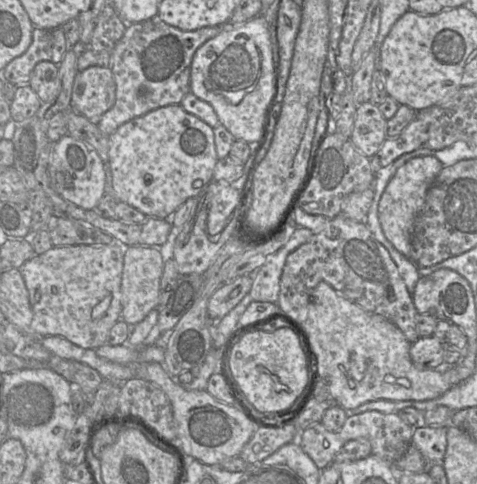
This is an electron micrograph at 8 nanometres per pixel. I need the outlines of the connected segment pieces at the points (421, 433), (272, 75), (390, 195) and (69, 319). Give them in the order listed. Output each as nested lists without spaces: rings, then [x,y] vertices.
[[[447,426],[414,427],[411,445],[417,448],[429,464],[441,464],[447,447]]]
[[[259,15],[240,25],[226,28],[195,52],[190,71],[190,92],[208,102],[221,124],[234,136],[258,144],[265,135],[266,112],[276,94],[276,65],[269,25]]]
[[[434,156],[416,157],[397,169],[389,180],[378,203],[378,220],[385,237],[406,258],[410,258],[411,233],[416,218],[423,209],[428,189],[443,169]]]
[[[109,245],[53,246],[20,268],[29,294],[33,335],[61,336],[83,349],[108,344],[113,325],[121,319],[124,247]]]

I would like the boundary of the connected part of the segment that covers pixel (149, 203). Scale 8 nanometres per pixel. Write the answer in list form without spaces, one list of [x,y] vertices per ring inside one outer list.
[[[171,104],[149,111],[143,116],[136,117],[123,125],[121,125],[109,137],[109,165],[112,175],[112,187],[114,196],[117,201],[124,202],[143,214],[148,218],[166,219],[172,217],[174,212],[190,197],[198,197],[205,187],[213,181],[214,167],[218,161],[215,144],[213,128],[202,121],[197,116],[188,113],[180,104]]]

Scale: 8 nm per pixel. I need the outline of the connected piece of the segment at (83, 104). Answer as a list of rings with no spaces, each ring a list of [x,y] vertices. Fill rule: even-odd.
[[[91,66],[77,73],[71,95],[71,109],[98,124],[116,100],[116,84],[110,67]]]

